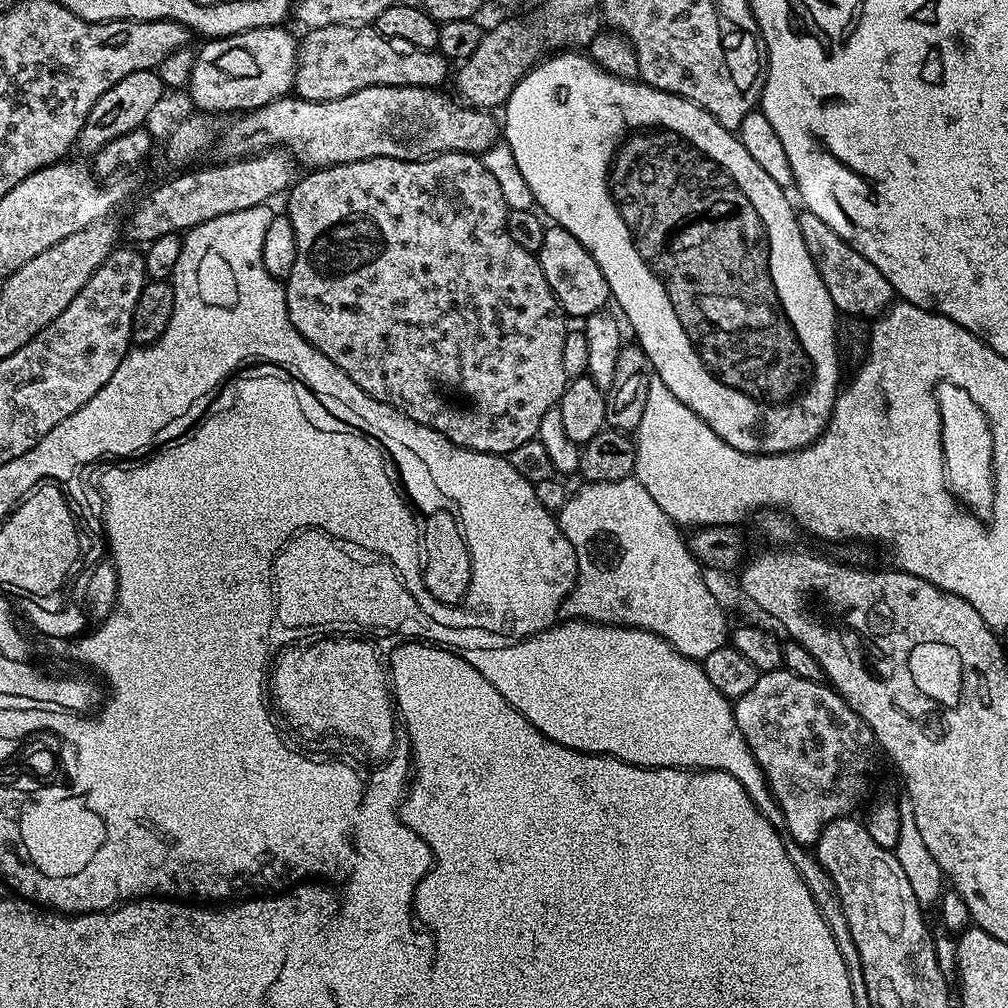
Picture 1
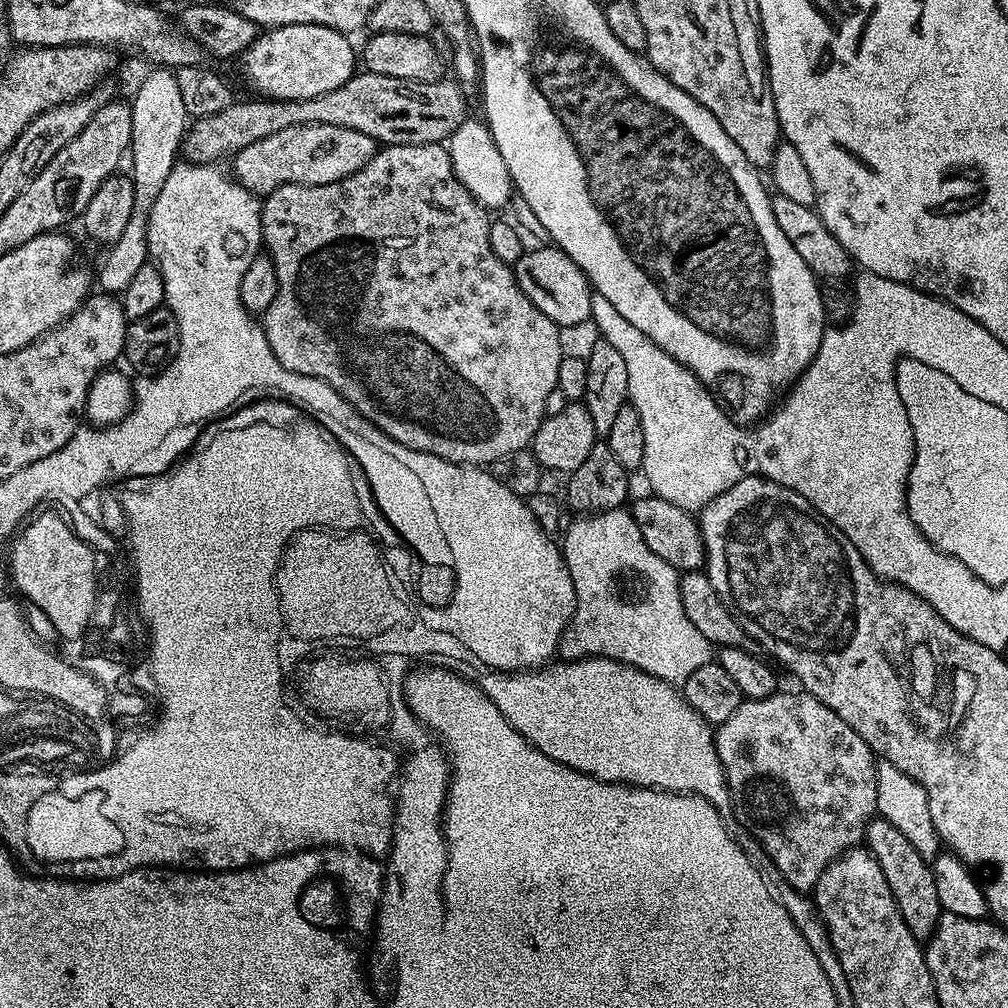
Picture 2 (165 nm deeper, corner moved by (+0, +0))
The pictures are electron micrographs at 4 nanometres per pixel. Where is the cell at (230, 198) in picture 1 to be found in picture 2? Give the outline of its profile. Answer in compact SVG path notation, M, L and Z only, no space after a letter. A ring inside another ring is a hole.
M286 126L286 130L278 130L278 134L250 142L250 146L231 161L231 171L246 190L267 194L283 184L329 184L345 180L350 174L362 170L376 151L378 143L370 134L346 130L346 126Z

